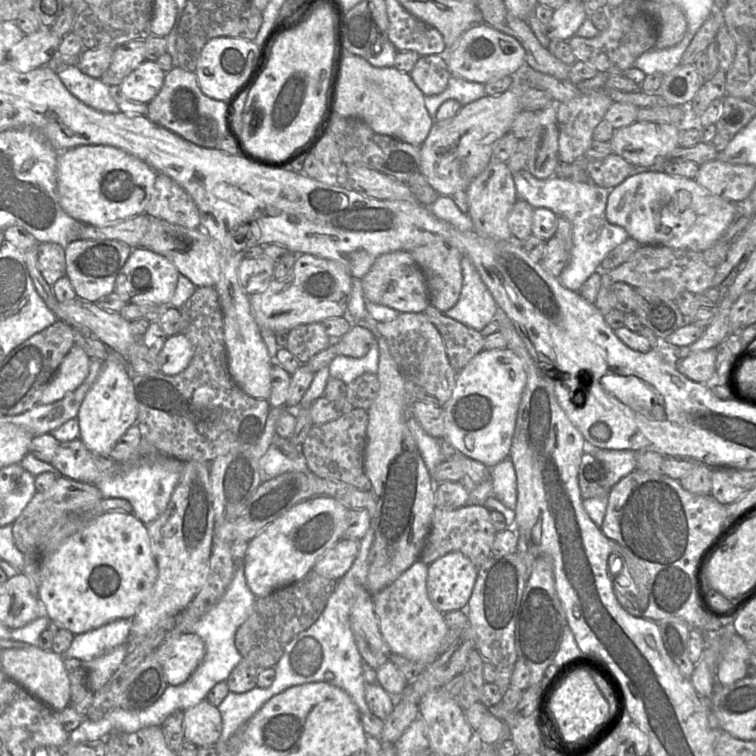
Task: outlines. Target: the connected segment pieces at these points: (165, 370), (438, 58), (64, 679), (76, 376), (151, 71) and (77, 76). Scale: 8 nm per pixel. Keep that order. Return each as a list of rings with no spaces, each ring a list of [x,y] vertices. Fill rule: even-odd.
[[[183,333],[168,337],[157,355],[160,372],[165,375],[181,373],[188,367],[193,355],[193,345]]]
[[[445,55],[420,56],[409,75],[425,96],[443,92],[452,76]]]
[[[38,645],[27,648],[2,649],[1,667],[8,679],[21,685],[30,694],[44,702],[50,708],[61,711],[71,703],[69,672],[62,655],[53,650],[43,650]]]
[[[73,344],[58,370],[44,388],[38,404],[50,404],[61,400],[78,388],[89,374],[90,357]]]
[[[145,60],[119,84],[120,92],[131,101],[148,104],[162,88],[165,73],[155,61]]]
[[[69,66],[57,74],[66,89],[87,106],[105,113],[121,112],[109,86],[100,79],[83,73],[77,66]]]

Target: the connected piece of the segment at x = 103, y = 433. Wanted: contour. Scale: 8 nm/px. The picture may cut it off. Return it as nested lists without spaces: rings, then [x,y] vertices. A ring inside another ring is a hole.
[[[112,354],[103,361],[102,369],[85,395],[77,419],[79,439],[94,453],[109,456],[114,445],[126,430],[137,423],[138,409],[129,367],[121,364]]]

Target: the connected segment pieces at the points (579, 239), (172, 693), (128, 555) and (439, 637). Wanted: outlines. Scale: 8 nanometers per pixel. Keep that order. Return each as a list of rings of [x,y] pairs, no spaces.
[[[527,169],[513,173],[517,199],[526,201],[535,208],[547,208],[558,217],[565,217],[572,225],[572,249],[566,268],[559,275],[563,286],[572,291],[578,290],[595,272],[606,255],[630,236],[621,226],[609,223],[605,210],[609,189],[594,183],[578,183],[553,176],[546,180],[535,178]]]
[[[235,558],[235,573],[221,599],[210,608],[192,627],[205,644],[206,653],[201,664],[193,674],[180,685],[169,685],[153,704],[139,711],[114,709],[99,721],[92,721],[87,716],[82,723],[70,732],[69,743],[105,739],[110,734],[134,733],[149,726],[161,726],[166,718],[177,710],[185,711],[207,700],[209,691],[219,682],[226,681],[233,669],[243,659],[235,645],[238,628],[253,612],[257,597],[249,589],[244,575],[244,559]]]
[[[113,510],[98,516],[86,527],[71,535],[61,544],[61,546],[55,552],[50,555],[42,568],[38,598],[40,602],[43,603],[43,608],[45,608],[47,617],[50,620],[61,623],[74,635],[78,635],[99,628],[119,619],[133,619],[139,607],[150,596],[157,575],[158,567],[152,552],[151,541],[146,524],[139,520],[132,512],[129,513],[126,511]]]
[[[415,561],[395,581],[373,596],[374,611],[380,632],[390,653],[402,655],[427,667],[442,655],[442,645],[449,631],[443,613],[437,610],[427,594],[428,566]]]

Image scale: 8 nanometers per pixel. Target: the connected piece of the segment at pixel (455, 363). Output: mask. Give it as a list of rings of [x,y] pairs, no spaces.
[[[429,305],[423,313],[439,331],[450,365],[459,373],[468,362],[484,350],[484,336]]]

